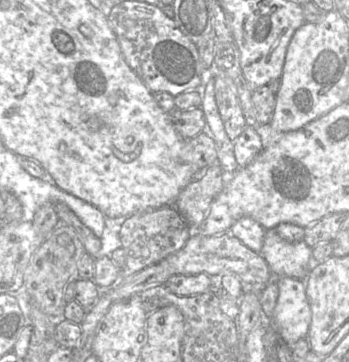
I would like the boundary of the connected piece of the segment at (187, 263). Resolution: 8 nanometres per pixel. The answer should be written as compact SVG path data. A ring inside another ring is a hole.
M193 231L180 250L156 264L168 267L171 275L196 275L205 273L212 277L214 282L215 280L219 280L219 276L234 274L243 283L244 292L247 288L254 288L255 291L261 291L274 278L263 256L246 247L230 232L205 236Z

